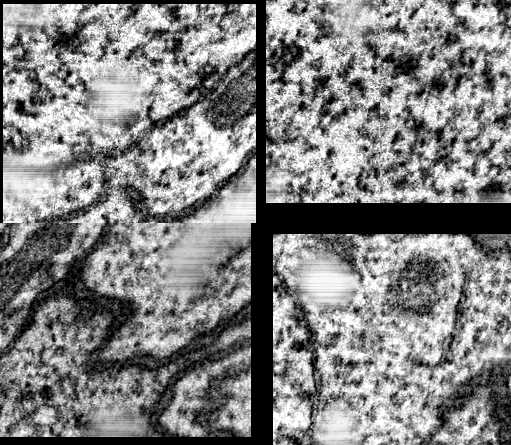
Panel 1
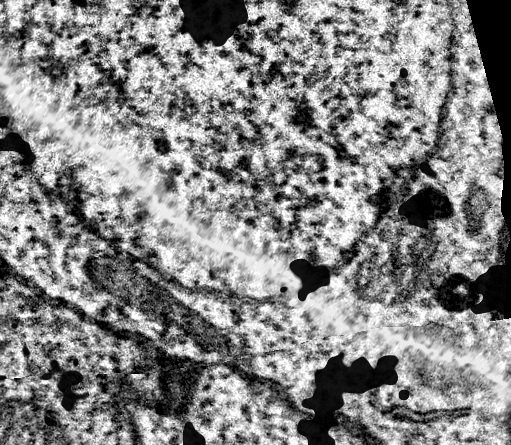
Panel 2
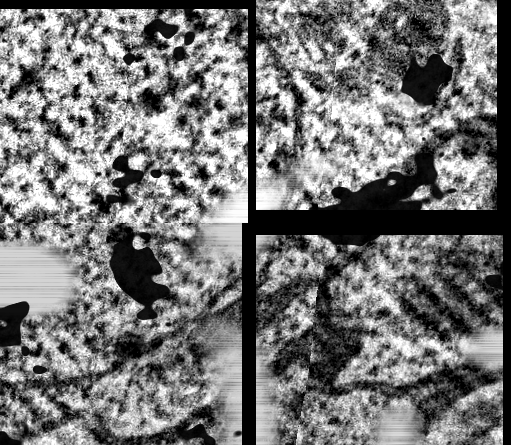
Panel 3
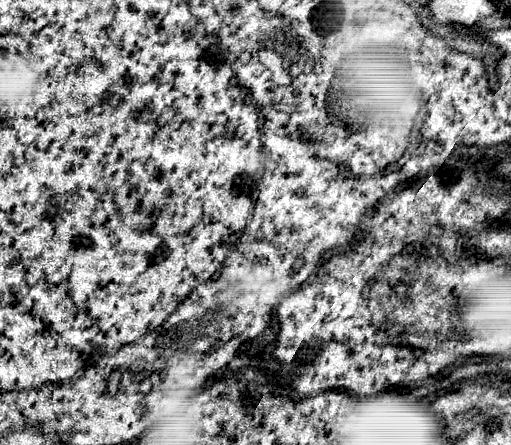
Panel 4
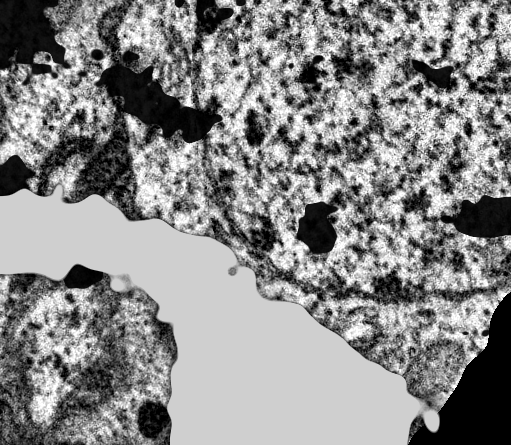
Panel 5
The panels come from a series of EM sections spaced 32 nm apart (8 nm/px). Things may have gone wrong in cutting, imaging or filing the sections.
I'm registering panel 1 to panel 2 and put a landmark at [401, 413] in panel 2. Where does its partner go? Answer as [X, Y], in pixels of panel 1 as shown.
[450, 344]

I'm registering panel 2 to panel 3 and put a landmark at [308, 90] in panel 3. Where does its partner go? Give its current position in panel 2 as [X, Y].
[348, 275]

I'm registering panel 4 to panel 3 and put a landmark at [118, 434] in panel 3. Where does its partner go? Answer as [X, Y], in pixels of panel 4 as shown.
[79, 442]

